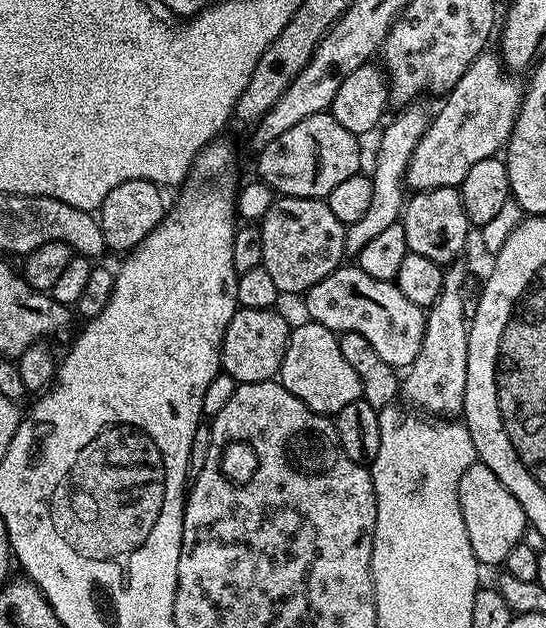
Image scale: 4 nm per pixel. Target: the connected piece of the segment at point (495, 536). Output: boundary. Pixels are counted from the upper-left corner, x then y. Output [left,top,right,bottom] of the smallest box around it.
[460,463,528,566]

